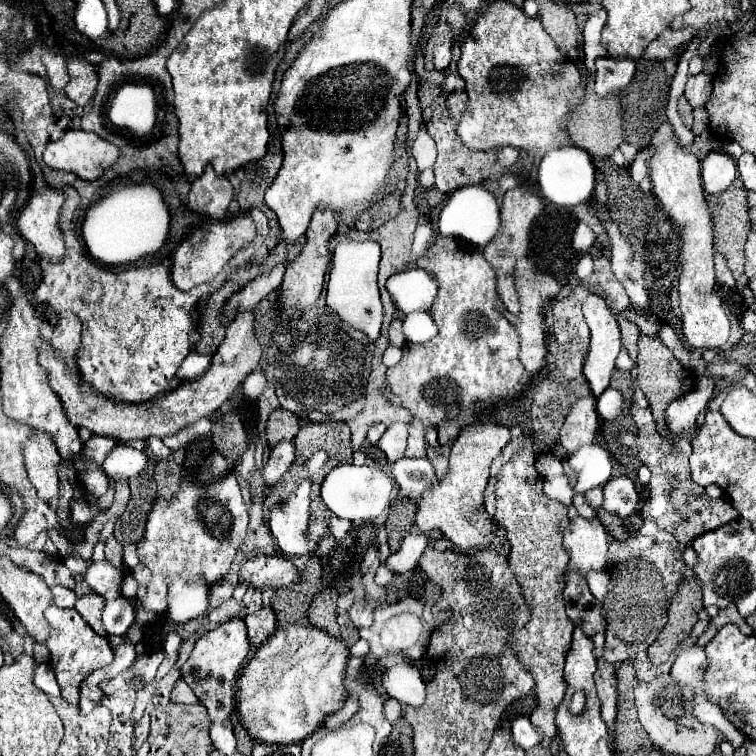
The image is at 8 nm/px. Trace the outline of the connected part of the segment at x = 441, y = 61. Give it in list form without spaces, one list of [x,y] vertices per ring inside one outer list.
[[[446,40],[443,43],[436,45],[434,48],[434,68],[436,70],[446,70],[450,60],[452,60],[452,42]]]

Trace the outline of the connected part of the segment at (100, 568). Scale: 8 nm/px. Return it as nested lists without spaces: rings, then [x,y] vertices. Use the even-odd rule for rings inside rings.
[[[108,560],[102,562],[92,562],[84,574],[84,580],[88,586],[100,594],[104,600],[114,600],[120,596],[120,586],[122,586],[122,570],[112,566]]]

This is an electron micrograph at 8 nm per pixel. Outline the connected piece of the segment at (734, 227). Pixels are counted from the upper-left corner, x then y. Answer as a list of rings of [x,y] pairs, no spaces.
[[[736,178],[726,192],[720,196],[710,196],[706,198],[706,204],[712,214],[712,224],[714,224],[714,248],[724,254],[728,268],[732,270],[734,278],[744,276],[744,244],[748,240],[750,232],[750,220],[748,220],[748,204],[746,204],[746,188],[742,186],[742,180]]]

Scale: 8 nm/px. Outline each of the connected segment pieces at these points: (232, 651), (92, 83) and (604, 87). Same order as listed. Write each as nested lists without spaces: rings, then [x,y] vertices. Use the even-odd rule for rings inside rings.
[[[232,618],[220,624],[216,630],[206,632],[194,644],[190,658],[182,666],[182,680],[186,680],[186,684],[194,690],[198,700],[206,706],[212,722],[224,724],[230,720],[230,712],[234,708],[232,686],[238,678],[238,670],[244,664],[248,652],[250,652],[250,644],[246,638],[246,624],[242,618]]]
[[[70,58],[66,68],[68,68],[70,80],[68,80],[64,92],[78,106],[84,106],[94,96],[94,90],[98,84],[98,74],[96,74],[94,66],[82,58]]]
[[[598,58],[596,60],[596,92],[606,96],[610,92],[620,92],[626,88],[634,76],[636,64],[630,58]]]

